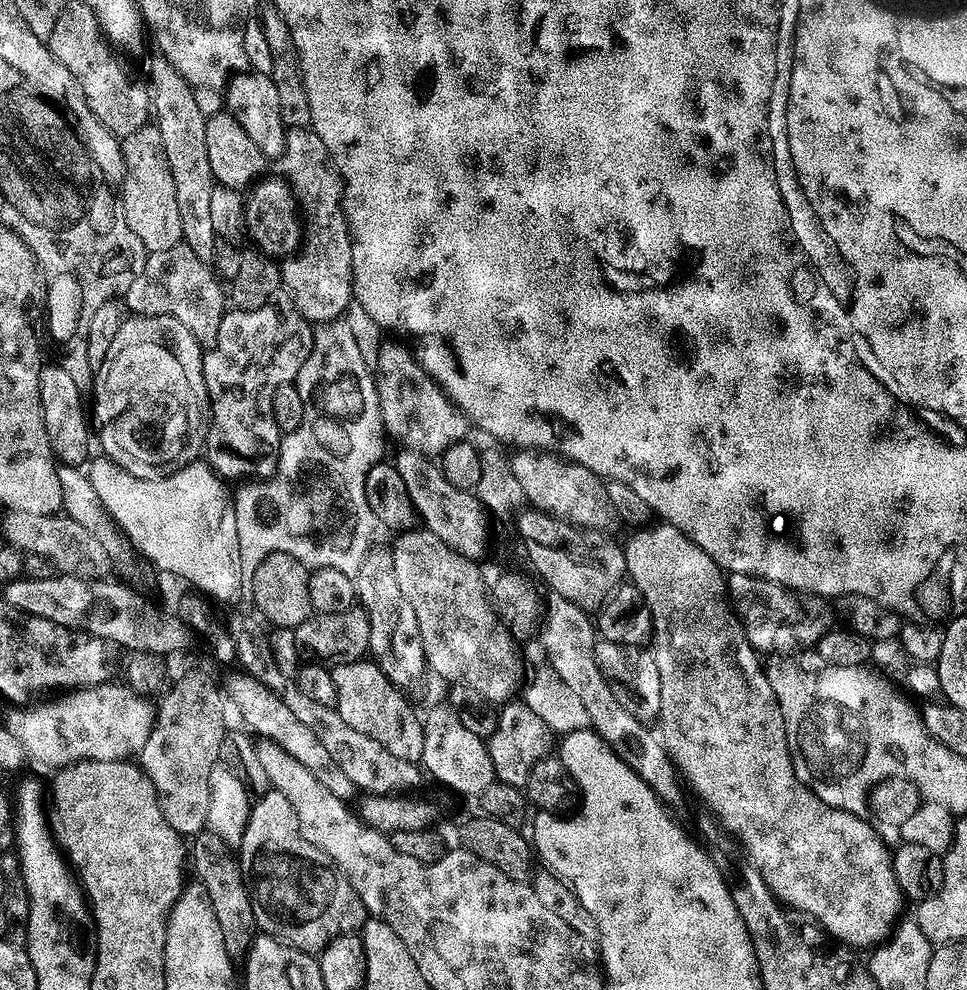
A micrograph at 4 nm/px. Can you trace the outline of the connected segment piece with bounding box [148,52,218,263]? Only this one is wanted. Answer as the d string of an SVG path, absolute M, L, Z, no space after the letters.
M154 52L148 64L150 95L153 115L162 133L163 149L171 168L174 188L177 191L178 214L181 215L183 243L190 246L198 258L209 263L213 256L217 234L211 225L211 195L216 187L210 160L207 157L207 117L195 104L194 87L182 78L173 64L163 54Z

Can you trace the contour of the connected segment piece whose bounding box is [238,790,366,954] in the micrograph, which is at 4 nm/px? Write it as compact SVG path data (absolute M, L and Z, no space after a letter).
M269 790L252 804L246 834L238 846L240 869L254 906L256 927L289 948L319 954L334 938L359 933L366 919L362 898L351 882L337 870L331 858L318 846L310 846L298 830L294 806L275 790Z

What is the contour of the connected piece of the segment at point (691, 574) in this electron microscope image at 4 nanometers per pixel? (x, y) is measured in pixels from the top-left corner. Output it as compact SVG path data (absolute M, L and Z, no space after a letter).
M652 522L647 526L637 527L633 532L636 533L622 544L624 567L627 579L644 595L644 606L650 610L652 615L650 651L658 662L658 683L662 685L658 732L664 741L668 756L671 757L687 785L689 782L693 790L700 795L701 800L708 807L705 809L711 815L716 816L720 823L744 845L744 851L752 859L753 866L760 871L766 886L770 886L770 890L775 893L778 900L790 908L791 906L797 908L800 912L809 912L834 939L841 940L844 944L853 944L854 947L865 948L865 950L877 944L883 944L892 935L892 930L896 927L898 917L901 915L899 912L902 897L898 882L894 878L892 852L884 845L883 838L867 824L864 816L855 816L852 812L829 808L797 780L796 771L792 765L792 755L788 749L786 726L782 722L782 710L774 698L774 690L770 690L765 665L760 665L761 657L746 638L746 630L736 616L731 600L728 599L728 582L724 569L718 566L718 562L714 562L714 558L710 558L710 554L706 554L706 550L690 542L690 538L686 538L682 530L678 530L672 524Z

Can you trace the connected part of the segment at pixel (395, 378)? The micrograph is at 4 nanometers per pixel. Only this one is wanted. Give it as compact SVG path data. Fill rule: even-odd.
M388 340L376 352L374 375L378 402L380 403L380 420L384 423L384 432L394 436L406 448L429 458L439 457L450 445L457 444L469 434L470 421L444 393L436 383L411 347L395 344Z

